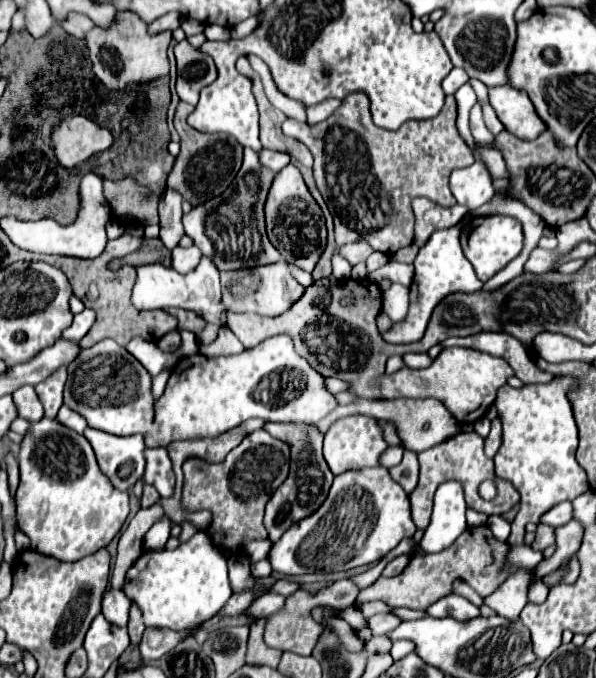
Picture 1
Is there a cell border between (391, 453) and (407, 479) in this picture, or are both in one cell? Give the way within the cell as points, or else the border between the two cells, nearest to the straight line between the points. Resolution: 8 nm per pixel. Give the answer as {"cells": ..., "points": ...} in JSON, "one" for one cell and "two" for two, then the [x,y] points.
{"cells":"two","points":[[389,468],[395,467],[396,465],[399,465],[402,462],[405,450]]}

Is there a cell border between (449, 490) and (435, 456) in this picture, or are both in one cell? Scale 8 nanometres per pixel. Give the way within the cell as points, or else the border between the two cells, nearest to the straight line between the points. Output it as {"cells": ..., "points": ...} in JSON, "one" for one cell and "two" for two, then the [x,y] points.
{"cells":"two","points":[[425,530],[431,521],[435,492],[437,491],[437,488],[442,483],[444,483],[444,481],[456,480],[463,485],[465,500],[469,508]]}

